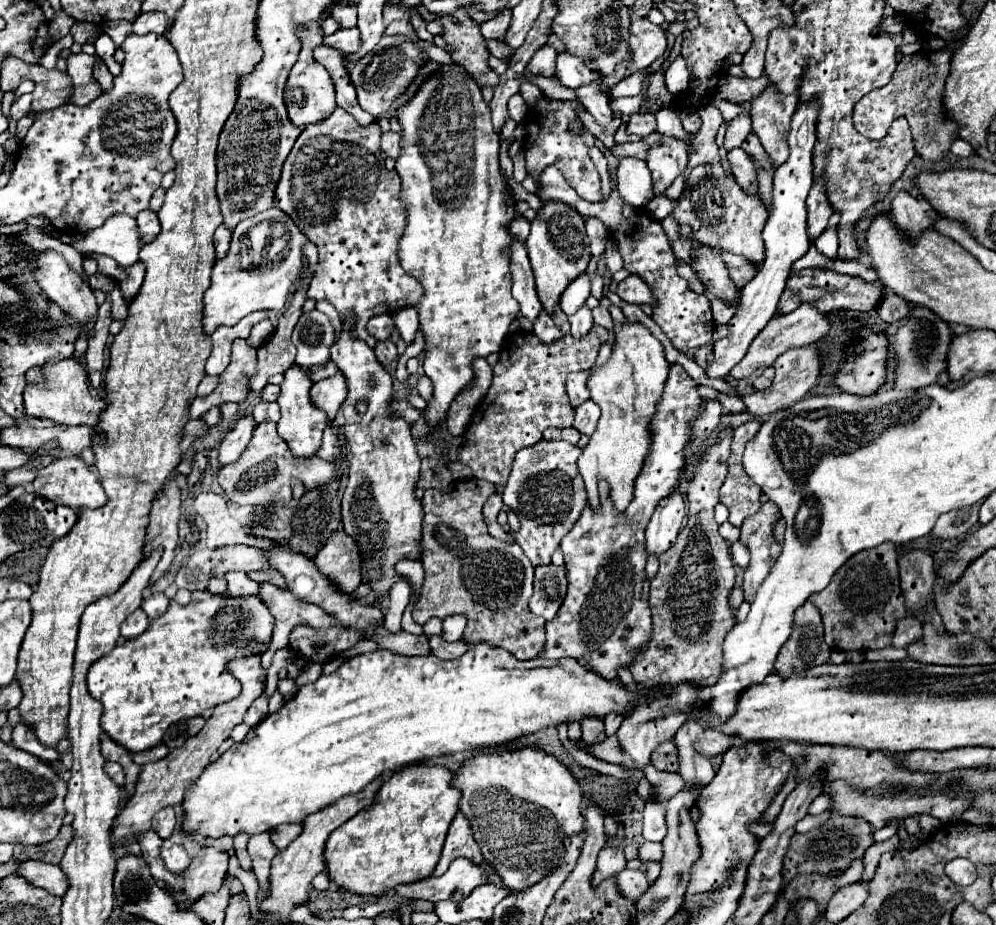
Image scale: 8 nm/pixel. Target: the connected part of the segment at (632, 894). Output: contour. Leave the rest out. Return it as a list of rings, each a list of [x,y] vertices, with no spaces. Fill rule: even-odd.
[[[623,869],[619,875],[617,875],[617,887],[621,893],[625,893],[629,899],[637,899],[647,887],[649,887],[649,881],[647,881],[647,873],[637,869],[637,871],[631,871],[631,869]]]

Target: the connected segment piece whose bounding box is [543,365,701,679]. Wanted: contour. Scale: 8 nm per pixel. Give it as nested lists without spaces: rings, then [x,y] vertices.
[[[671,365],[663,397],[651,421],[651,453],[635,481],[633,501],[623,513],[617,513],[607,499],[609,487],[605,481],[601,481],[601,511],[593,513],[587,505],[577,525],[573,525],[573,529],[561,541],[569,587],[561,609],[545,625],[545,657],[573,657],[601,677],[615,679],[617,667],[629,665],[635,651],[649,643],[651,611],[647,603],[649,585],[645,573],[645,527],[657,503],[667,497],[677,483],[679,469],[683,467],[683,447],[689,439],[687,425],[697,413],[699,405],[701,397],[697,393],[697,381],[693,381],[681,365]]]

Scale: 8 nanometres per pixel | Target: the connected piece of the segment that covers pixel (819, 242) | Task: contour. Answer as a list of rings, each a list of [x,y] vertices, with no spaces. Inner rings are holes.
[[[834,211],[829,218],[825,231],[815,240],[817,250],[828,258],[835,258],[838,250],[836,227],[841,213]]]

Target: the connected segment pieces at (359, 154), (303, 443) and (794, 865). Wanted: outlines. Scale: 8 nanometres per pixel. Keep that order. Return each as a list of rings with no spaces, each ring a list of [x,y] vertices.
[[[335,107],[335,111],[325,117],[325,121],[319,121],[317,125],[305,125],[283,165],[275,191],[275,207],[285,211],[301,229],[301,233],[305,233],[309,241],[319,247],[319,269],[311,279],[307,297],[331,303],[341,319],[345,319],[349,313],[355,313],[355,323],[349,331],[357,339],[365,339],[369,347],[375,347],[375,339],[367,337],[365,329],[371,317],[383,313],[391,315],[405,307],[417,307],[423,297],[421,285],[403,271],[397,255],[405,229],[401,187],[401,177],[385,167],[381,131],[377,123],[361,127],[353,115],[341,107]]]
[[[293,365],[283,375],[285,375],[285,381],[281,383],[281,393],[277,399],[277,403],[281,407],[281,419],[277,421],[277,433],[285,439],[285,443],[289,445],[289,449],[295,457],[311,459],[317,455],[317,449],[321,447],[321,435],[323,435],[323,427],[327,423],[327,415],[321,409],[315,409],[309,401],[309,389],[313,383],[311,383],[307,371]]]
[[[833,813],[821,827],[805,835],[795,835],[791,839],[787,857],[783,861],[783,885],[787,885],[799,873],[839,873],[845,871],[851,859],[861,859],[865,849],[873,843],[871,827],[867,821],[857,817],[843,817]]]

